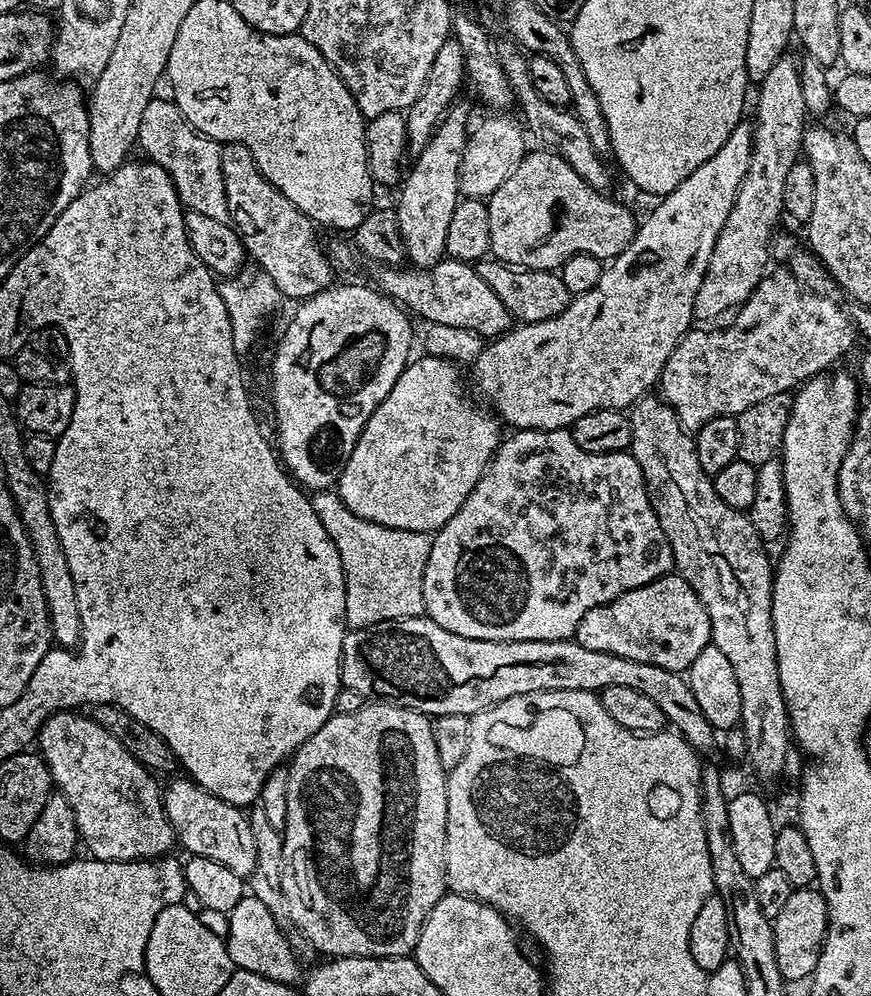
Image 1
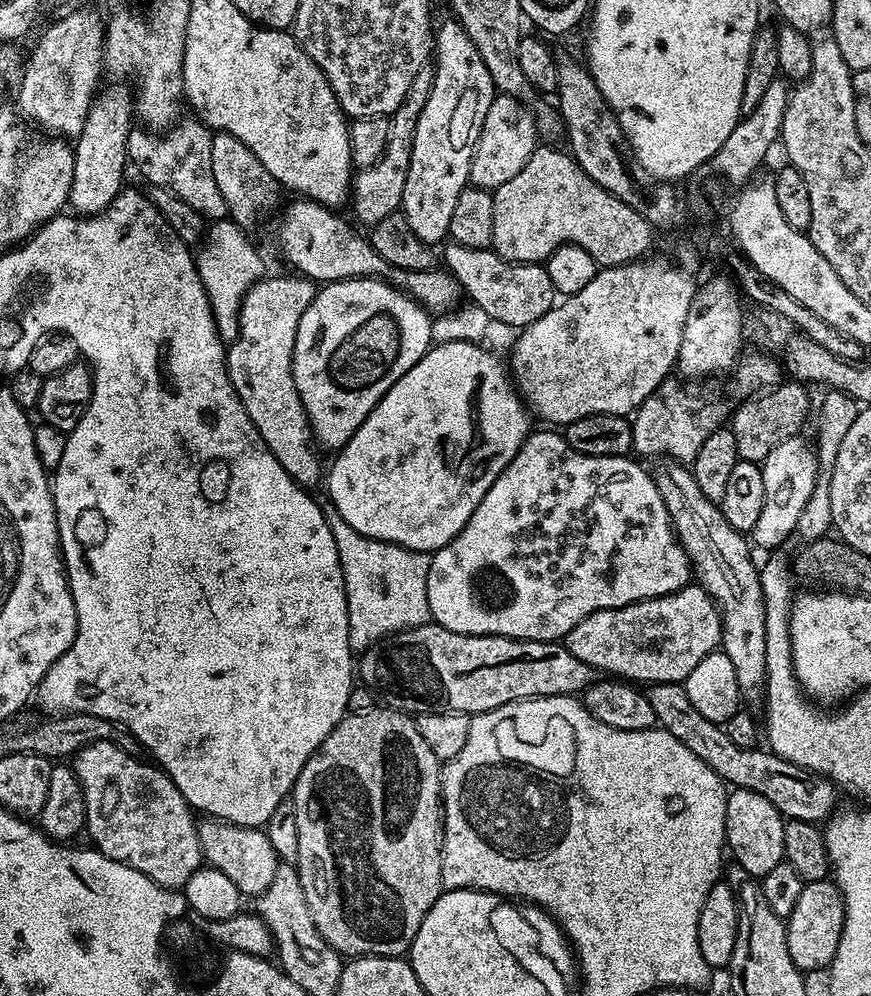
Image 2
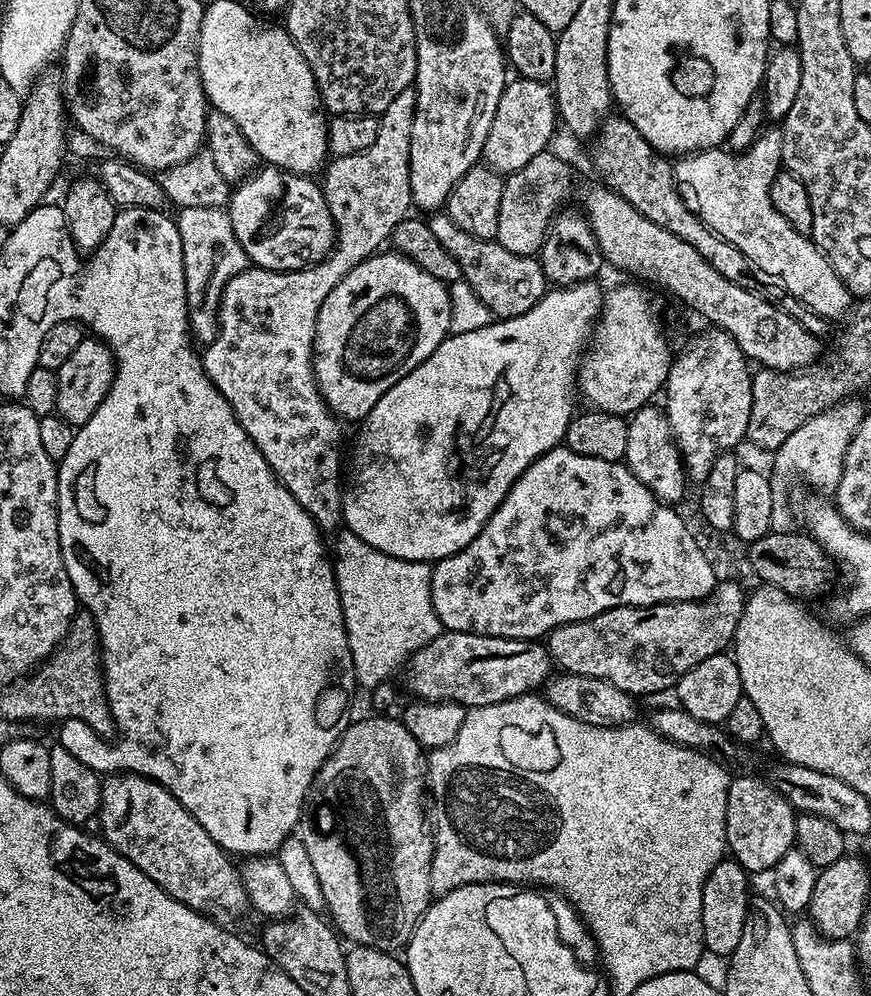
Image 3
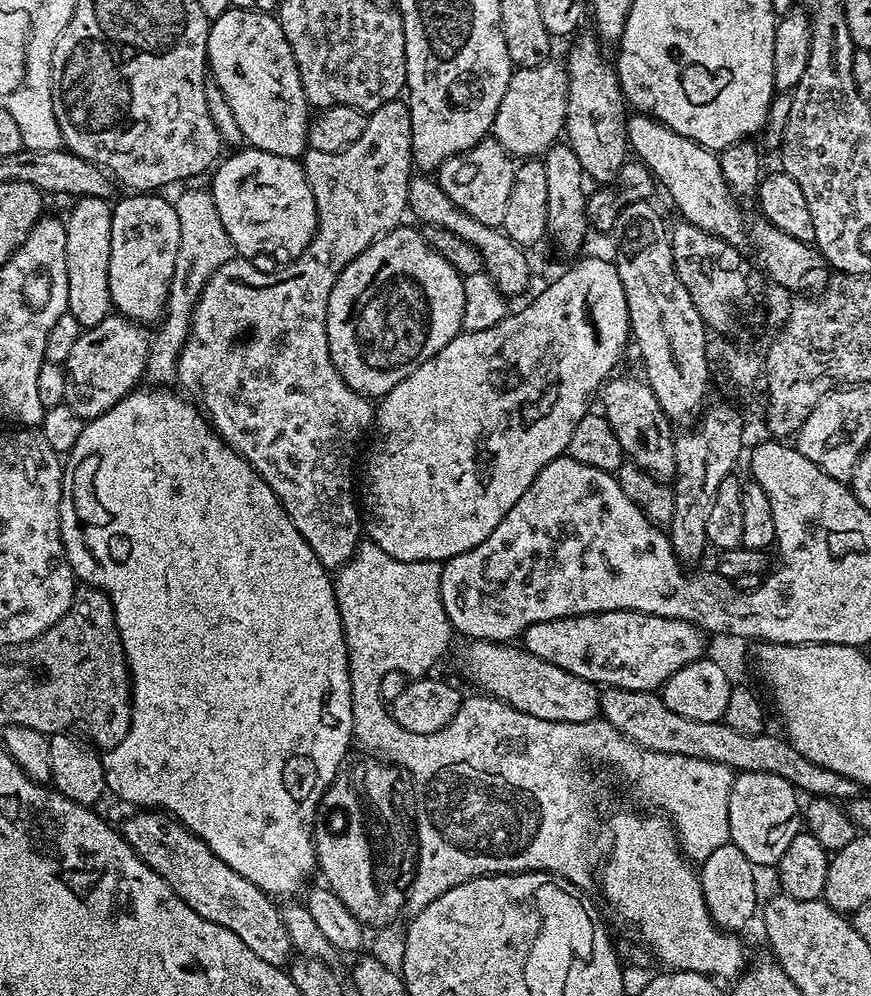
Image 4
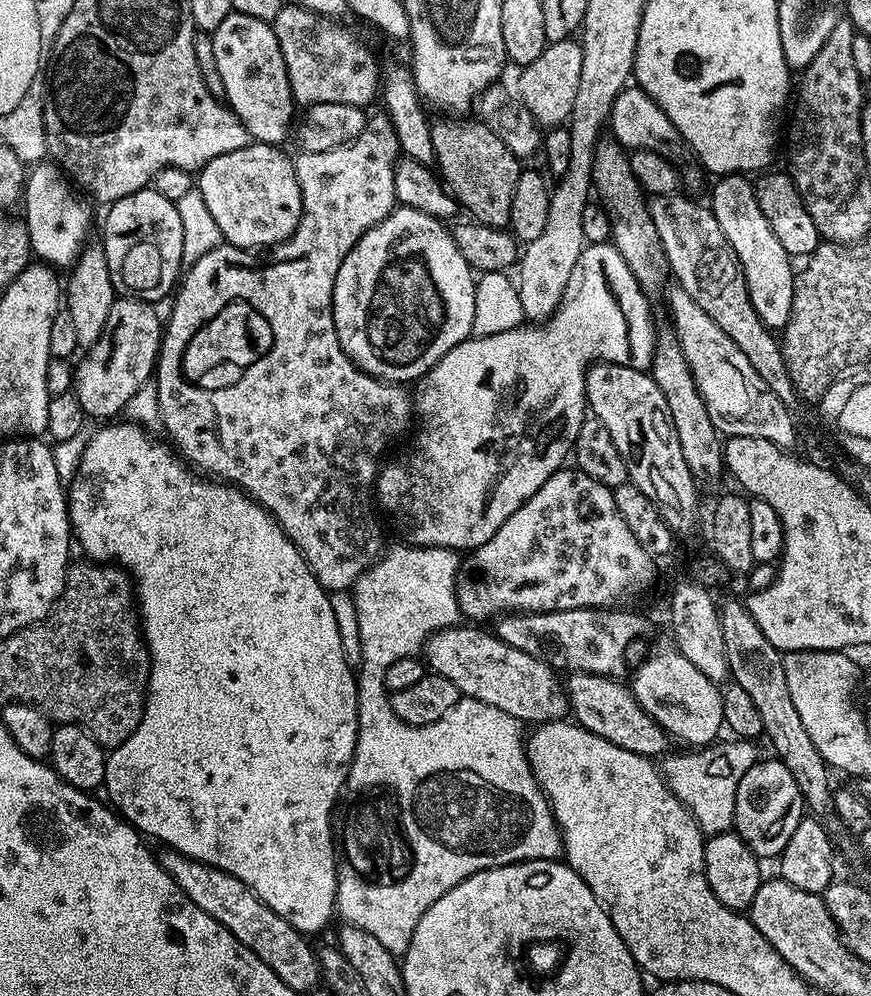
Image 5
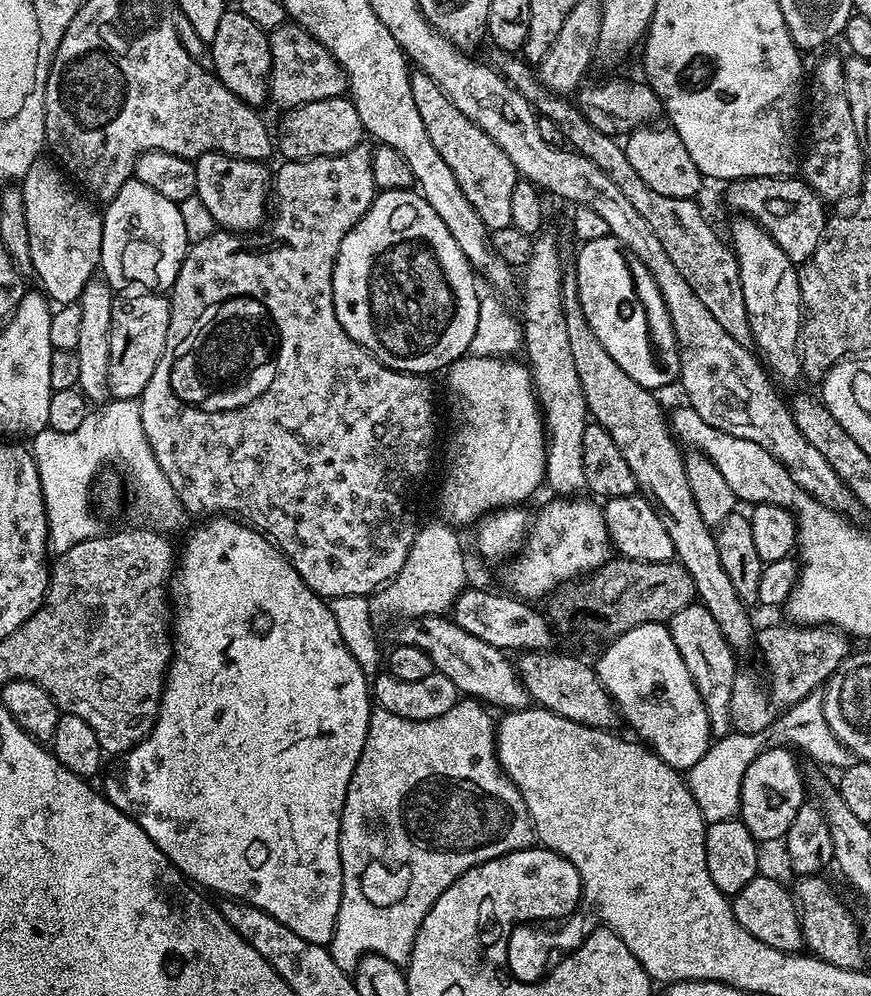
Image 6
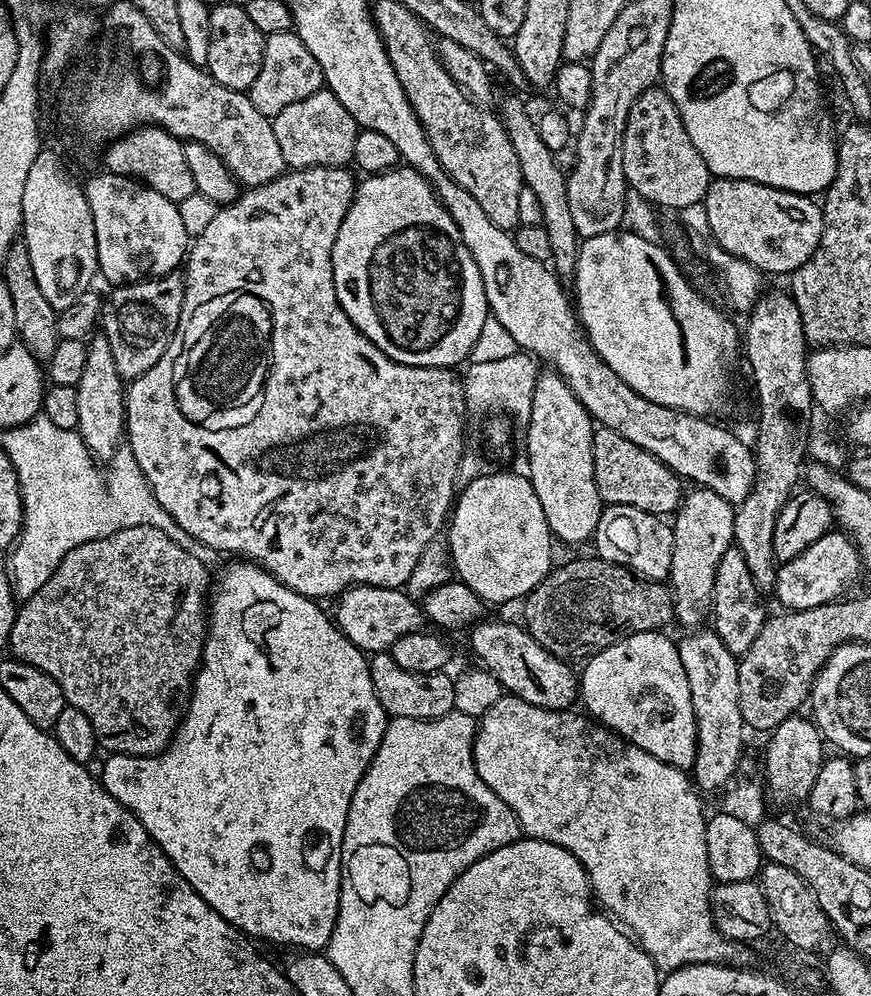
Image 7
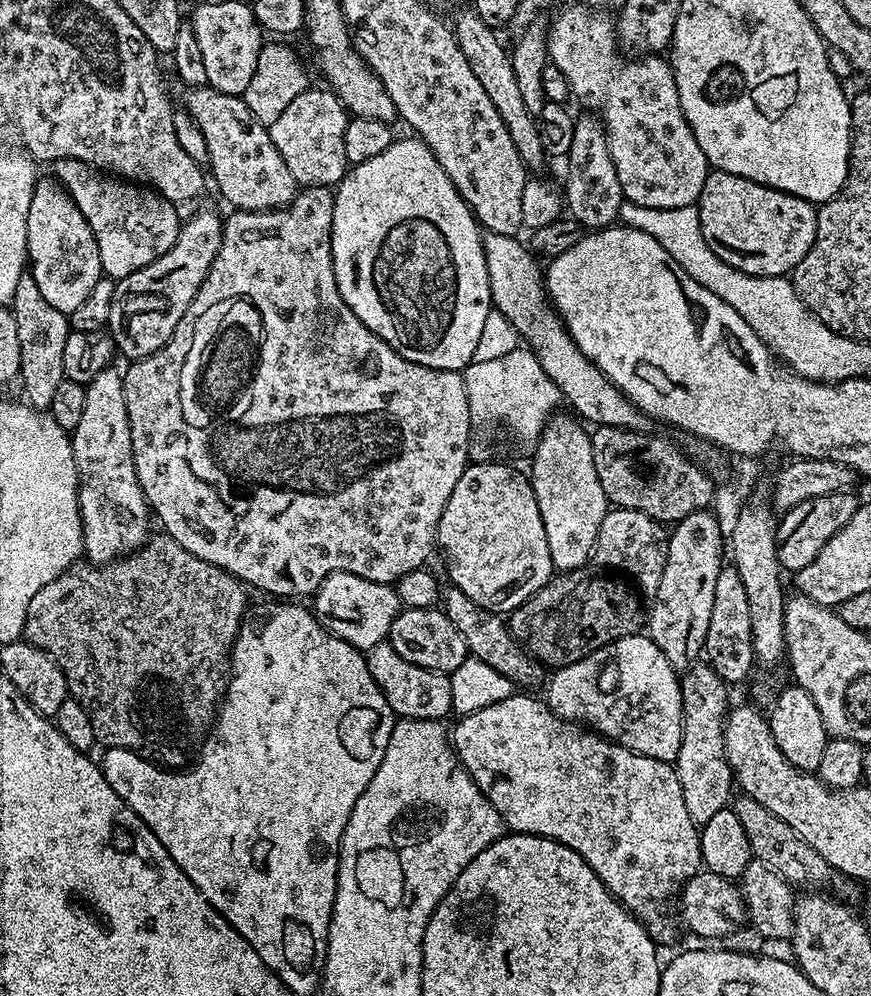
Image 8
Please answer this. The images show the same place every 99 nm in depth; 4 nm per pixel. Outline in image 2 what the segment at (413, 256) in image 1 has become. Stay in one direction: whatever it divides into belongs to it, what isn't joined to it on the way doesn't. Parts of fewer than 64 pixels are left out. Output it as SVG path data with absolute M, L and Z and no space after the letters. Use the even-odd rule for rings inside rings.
M448 18L434 32L434 82L426 107L418 116L418 130L414 130L414 150L410 150L410 170L406 174L406 190L402 190L400 203L410 230L414 230L414 234L418 234L422 242L436 246L448 236L450 217L454 215L458 194L462 194L462 190L470 184L468 175L482 122L486 122L486 110L490 110L490 102L496 95L498 93L490 78L490 70L486 70L486 62L482 62L478 46L470 42L459 20Z

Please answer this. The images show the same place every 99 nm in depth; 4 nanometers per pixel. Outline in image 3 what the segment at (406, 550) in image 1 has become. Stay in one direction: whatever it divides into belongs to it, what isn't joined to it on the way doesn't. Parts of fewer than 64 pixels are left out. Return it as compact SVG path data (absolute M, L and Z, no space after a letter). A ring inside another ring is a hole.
M347 530L341 531L336 538L336 552L334 548L336 585L340 591L340 601L344 611L344 625L348 635L352 665L356 671L357 685L361 689L370 690L374 686L385 683L384 664L405 663L404 644L415 645L417 642L427 642L440 636L442 625L432 605L433 565L423 560L403 560L394 558L390 554L382 554L382 550L374 550L374 546L362 542L362 538Z

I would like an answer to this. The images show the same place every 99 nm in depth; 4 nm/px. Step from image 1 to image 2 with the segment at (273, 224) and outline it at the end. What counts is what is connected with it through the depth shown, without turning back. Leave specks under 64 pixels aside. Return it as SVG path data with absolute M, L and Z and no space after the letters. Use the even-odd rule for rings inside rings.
M216 132L213 135L211 169L214 170L219 193L223 195L228 207L228 216L239 228L251 230L267 212L277 211L276 203L282 195L279 182L274 178L274 174L270 174L270 170L266 170L266 166L262 166L262 162L258 162L254 150L250 150L246 142L234 138L234 134Z

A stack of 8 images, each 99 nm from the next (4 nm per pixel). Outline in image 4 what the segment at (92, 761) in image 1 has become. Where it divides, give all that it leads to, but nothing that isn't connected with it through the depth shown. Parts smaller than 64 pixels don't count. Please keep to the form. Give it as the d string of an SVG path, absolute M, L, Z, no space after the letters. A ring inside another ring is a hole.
M140 810L125 822L122 835L126 843L140 855L202 918L214 922L218 926L226 926L230 934L238 934L262 962L270 962L270 966L284 968L293 959L294 949L290 942L290 934L280 917L280 908L275 904L273 897L264 892L254 882L242 878L238 870L230 870L202 838L198 838L179 820L159 810Z

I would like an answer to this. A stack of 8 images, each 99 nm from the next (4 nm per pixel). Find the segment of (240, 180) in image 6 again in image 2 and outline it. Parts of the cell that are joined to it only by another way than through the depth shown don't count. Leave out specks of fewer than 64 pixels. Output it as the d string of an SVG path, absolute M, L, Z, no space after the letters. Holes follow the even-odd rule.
M303 198L293 199L293 204L281 211L280 225L276 228L276 236L280 239L280 252L293 264L295 271L299 275L313 282L335 282L338 280L355 280L357 278L379 278L387 280L395 288L412 297L417 304L420 304L430 314L439 314L441 312L450 312L453 308L460 307L462 303L462 293L460 283L458 283L447 270L441 270L439 267L430 270L406 270L386 262L378 250L374 250L371 239L367 235L359 236L346 221L340 217L339 211L327 208L324 204L319 204L313 200Z

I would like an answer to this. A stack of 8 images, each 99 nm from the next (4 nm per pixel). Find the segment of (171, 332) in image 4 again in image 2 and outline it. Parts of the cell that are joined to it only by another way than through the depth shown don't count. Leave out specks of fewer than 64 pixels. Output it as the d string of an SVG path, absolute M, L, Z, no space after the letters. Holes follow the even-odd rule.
M230 218L213 220L207 225L206 235L195 253L196 269L212 303L212 313L220 328L220 336L225 342L240 337L240 311L244 296L266 276L259 250L244 236L247 236L245 229L239 228Z

